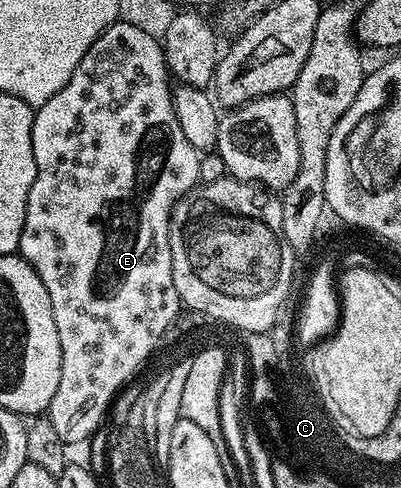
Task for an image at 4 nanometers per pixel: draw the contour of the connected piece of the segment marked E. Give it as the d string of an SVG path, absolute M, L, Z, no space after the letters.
M117 21L111 27L106 28L94 41L94 45L90 45L90 49L86 49L86 57L82 57L82 61L78 61L78 69L74 69L74 77L70 77L70 81L66 81L66 85L62 89L58 89L58 93L54 93L54 97L50 97L50 101L46 101L40 107L35 108L32 117L32 144L34 145L34 161L36 162L36 180L30 189L30 197L26 205L26 221L22 225L22 237L20 238L20 250L18 252L20 258L24 259L34 269L34 273L38 273L38 277L42 281L42 285L46 285L46 293L50 293L50 305L54 309L54 325L58 325L58 341L62 344L62 377L58 377L58 389L54 392L54 401L50 401L46 412L46 418L52 423L58 439L65 445L71 443L80 443L83 439L88 439L100 427L100 422L103 421L104 415L109 414L110 408L113 406L117 395L121 394L122 386L148 358L153 358L154 352L159 348L160 338L162 333L166 333L171 327L177 315L182 310L182 304L178 293L174 289L174 277L172 276L172 254L170 253L170 241L168 240L168 222L172 216L172 208L186 192L192 190L198 183L198 165L200 164L200 155L194 149L194 145L190 145L190 141L186 141L186 133L182 133L182 125L178 125L178 117L174 113L174 105L172 104L173 88L170 84L170 72L166 64L164 64L164 49L161 40L155 39L147 33L138 29L135 25L130 25Z

